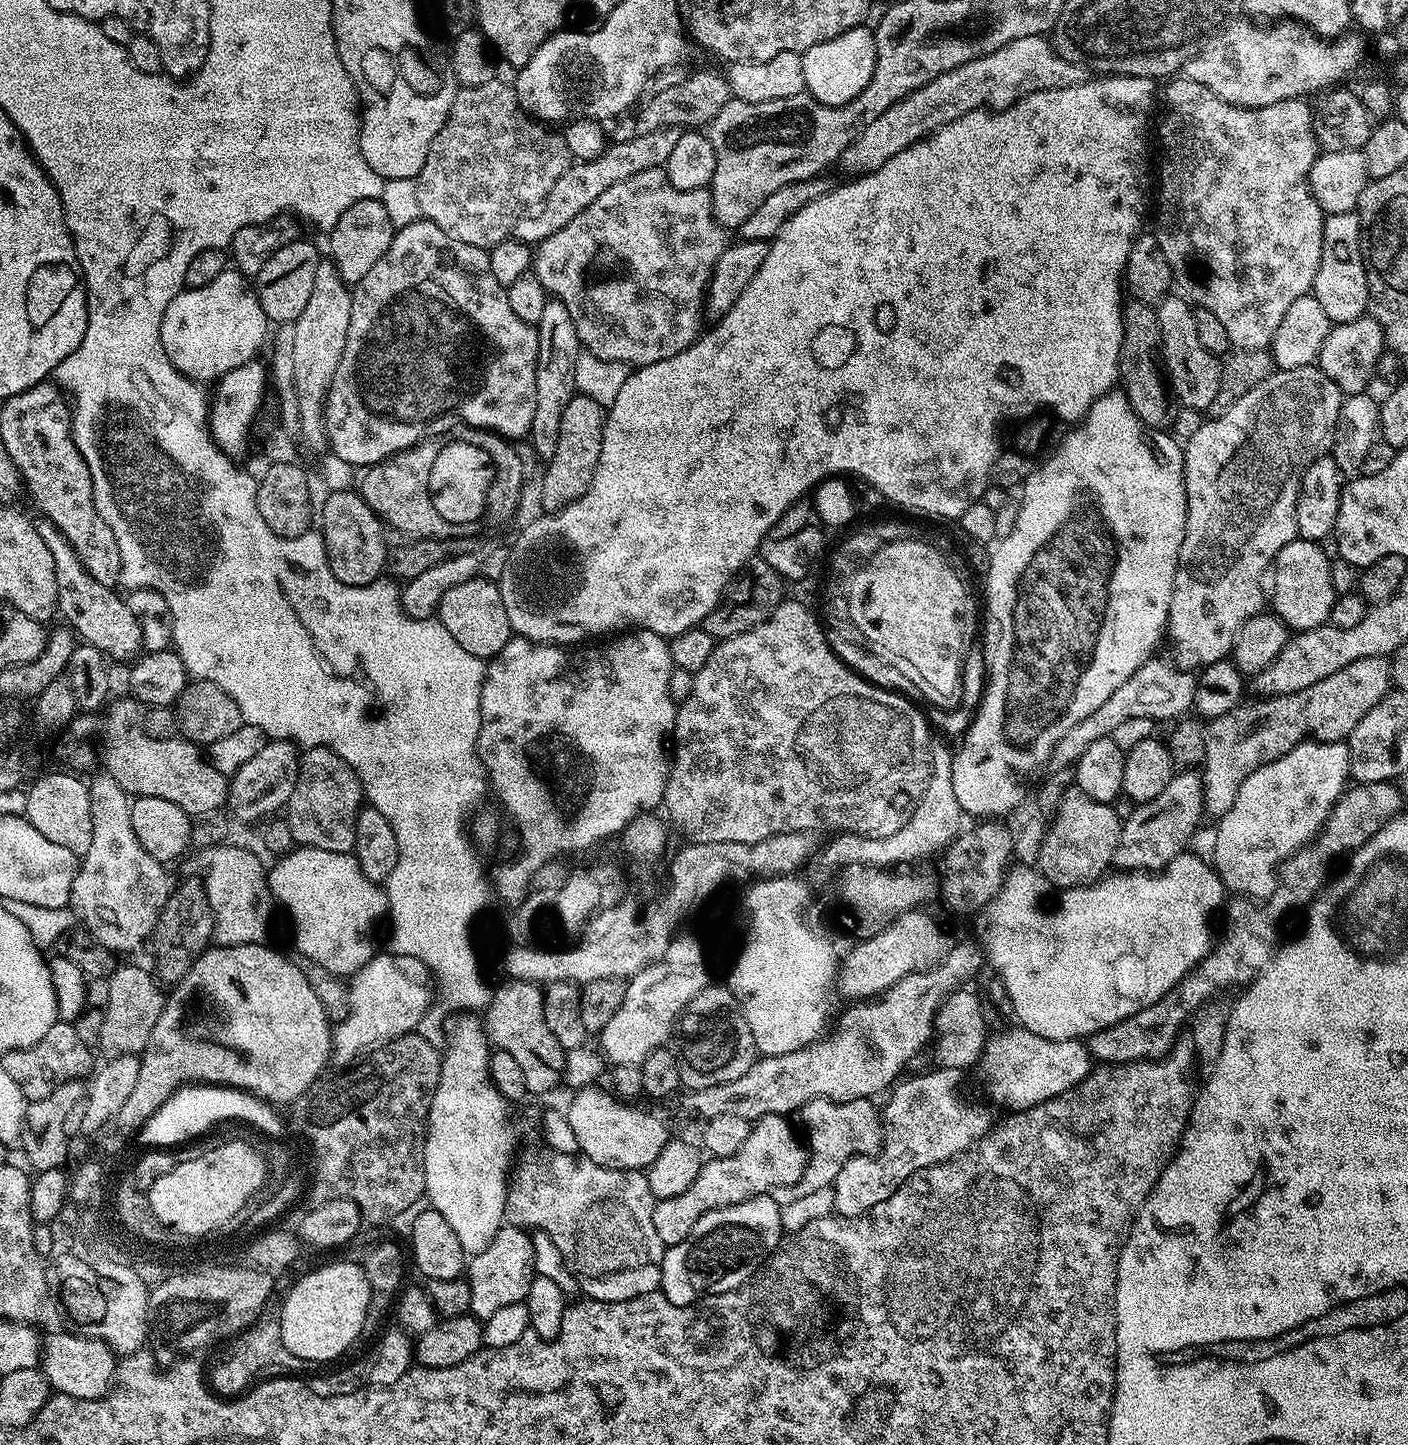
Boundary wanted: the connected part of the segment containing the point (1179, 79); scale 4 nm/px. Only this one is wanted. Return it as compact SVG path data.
M1183 74L1169 79L1165 84L1168 85L1164 88L1164 117L1160 120L1160 205L1156 208L1155 238L1162 246L1162 254L1166 254L1166 262L1170 262L1173 281L1178 288L1180 284L1179 291L1196 308L1210 310L1210 314L1218 317L1218 322L1222 322L1223 328L1226 329L1229 345L1237 349L1267 349L1290 302L1311 293L1314 274L1322 258L1322 230L1326 214L1320 209L1320 203L1312 197L1308 185L1308 171L1312 169L1312 163L1318 155L1316 134L1312 130L1313 109L1307 108L1304 105L1307 103L1300 98L1279 100L1261 108L1244 108L1240 104L1231 104L1218 98L1214 90Z

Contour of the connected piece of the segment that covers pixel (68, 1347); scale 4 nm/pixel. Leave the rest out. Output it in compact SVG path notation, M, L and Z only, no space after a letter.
M58 1332L43 1341L40 1350L39 1369L48 1379L49 1389L61 1396L73 1396L83 1400L103 1400L113 1387L118 1371L118 1356L102 1341L83 1334Z

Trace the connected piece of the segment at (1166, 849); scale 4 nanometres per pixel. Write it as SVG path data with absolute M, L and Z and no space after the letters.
M1180 770L1170 778L1166 790L1145 804L1135 805L1133 813L1122 821L1120 837L1112 855L1112 864L1126 872L1155 872L1181 855L1188 839L1196 832L1204 811L1204 781L1196 770Z

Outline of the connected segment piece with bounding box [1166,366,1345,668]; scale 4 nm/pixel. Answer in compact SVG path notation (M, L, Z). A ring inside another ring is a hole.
M1318 366L1295 368L1294 370L1276 370L1265 378L1254 390L1242 394L1225 412L1213 415L1213 420L1205 422L1201 428L1192 432L1188 445L1183 445L1184 453L1184 489L1188 513L1186 514L1186 530L1182 538L1182 546L1178 554L1178 566L1172 583L1172 597L1168 600L1168 618L1166 621L1166 636L1172 639L1172 648L1180 652L1179 663L1188 668L1196 668L1206 664L1213 664L1225 659L1231 653L1232 642L1236 639L1236 632L1240 625L1250 617L1265 611L1266 608L1266 577L1276 559L1278 550L1286 546L1291 540L1297 539L1296 531L1296 503L1300 493L1300 477L1305 468L1325 454L1333 451L1336 443L1336 423L1338 414L1342 410L1345 393Z

